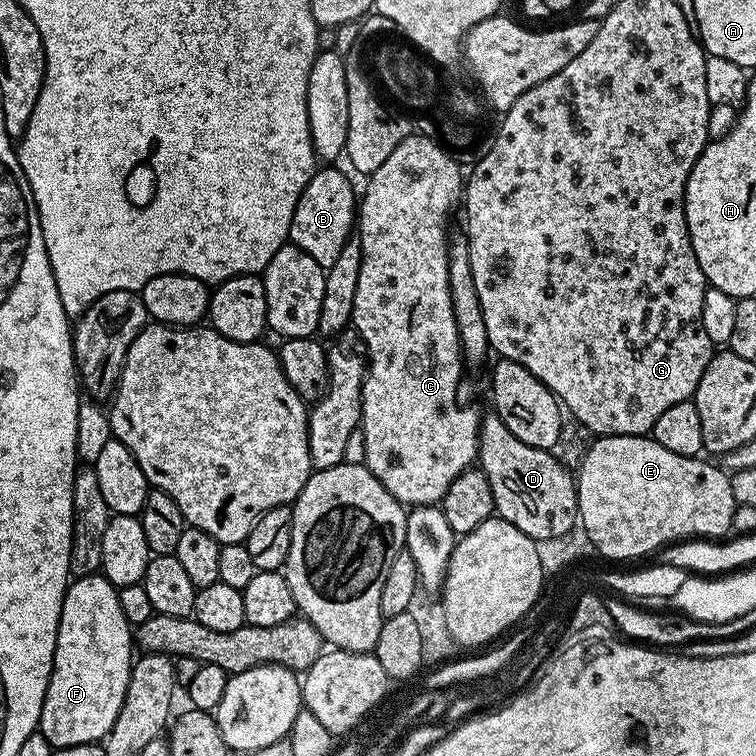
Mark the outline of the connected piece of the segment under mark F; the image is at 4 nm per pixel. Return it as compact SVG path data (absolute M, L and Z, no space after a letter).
M102 574L75 577L62 602L52 673L38 725L39 735L46 738L53 750L103 741L110 726L114 726L114 718L118 718L118 710L122 710L126 698L126 686L134 663L132 648L134 652L134 628L126 622L126 614L122 614L118 589Z

